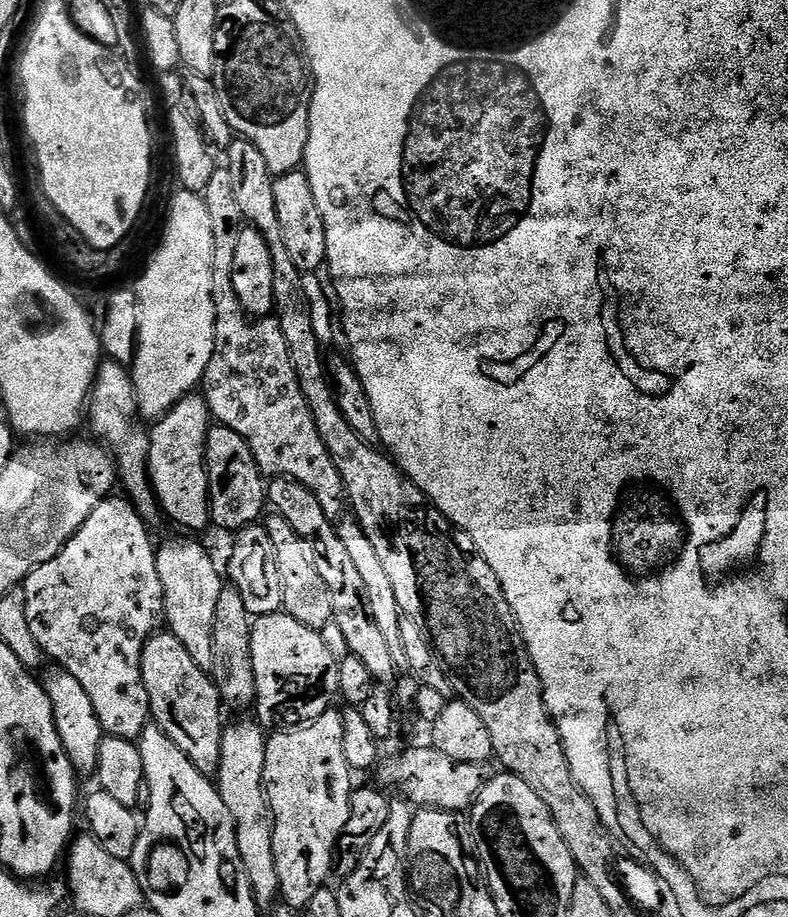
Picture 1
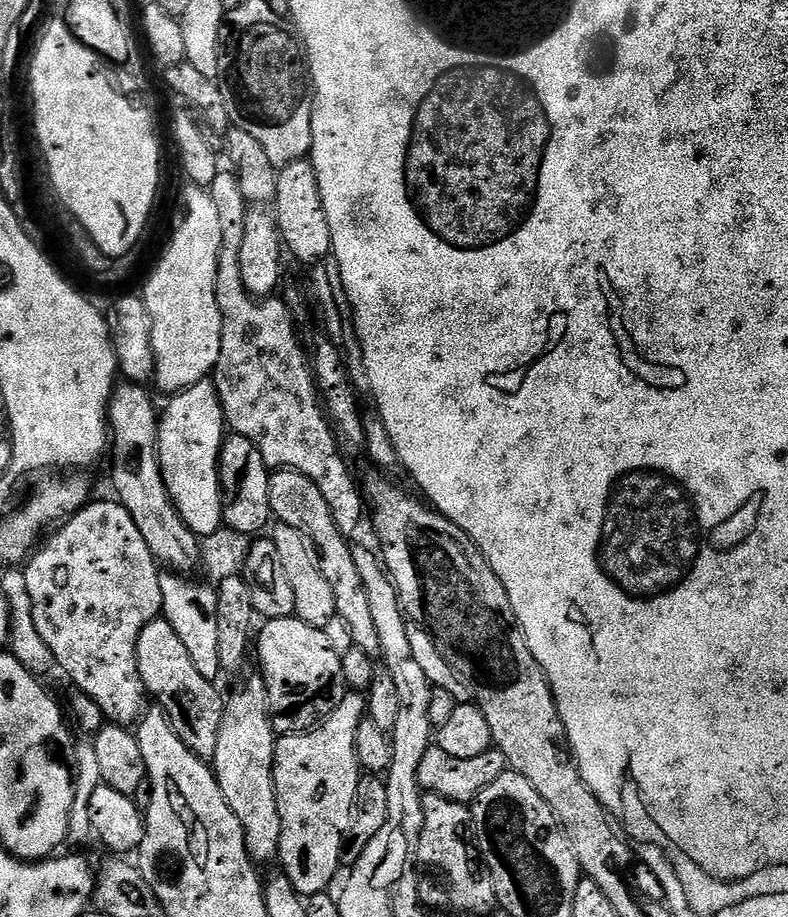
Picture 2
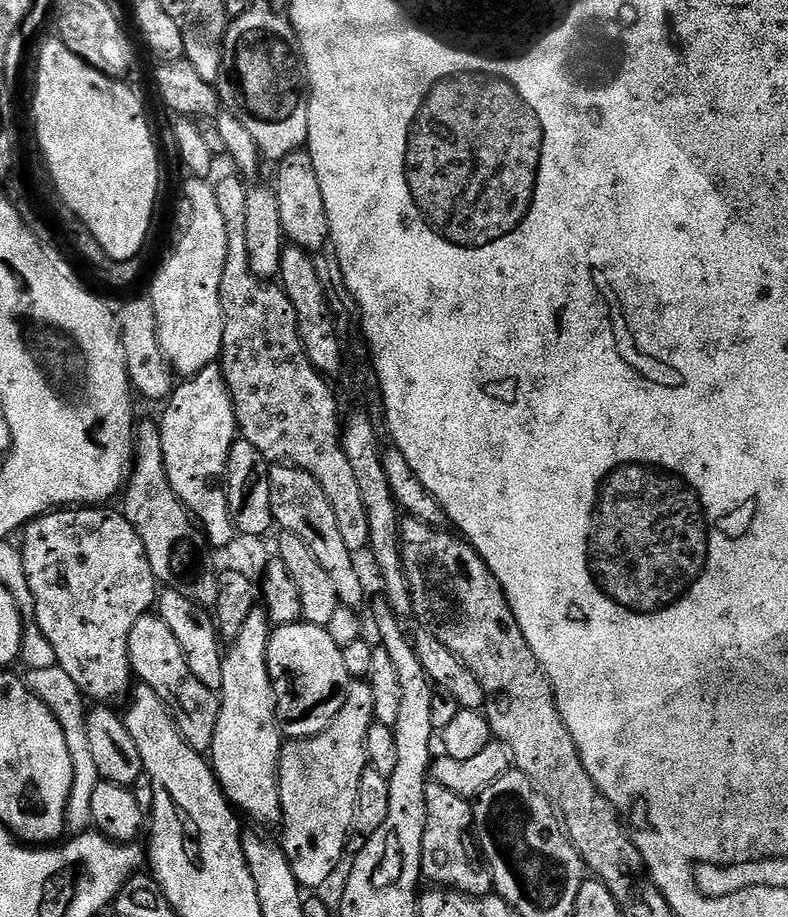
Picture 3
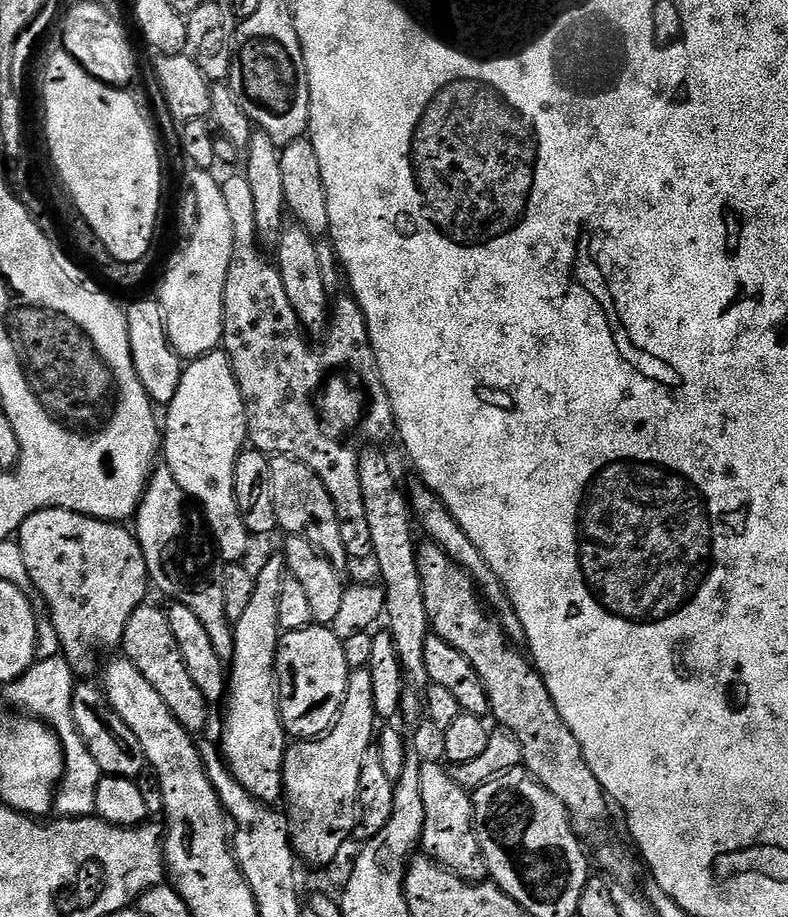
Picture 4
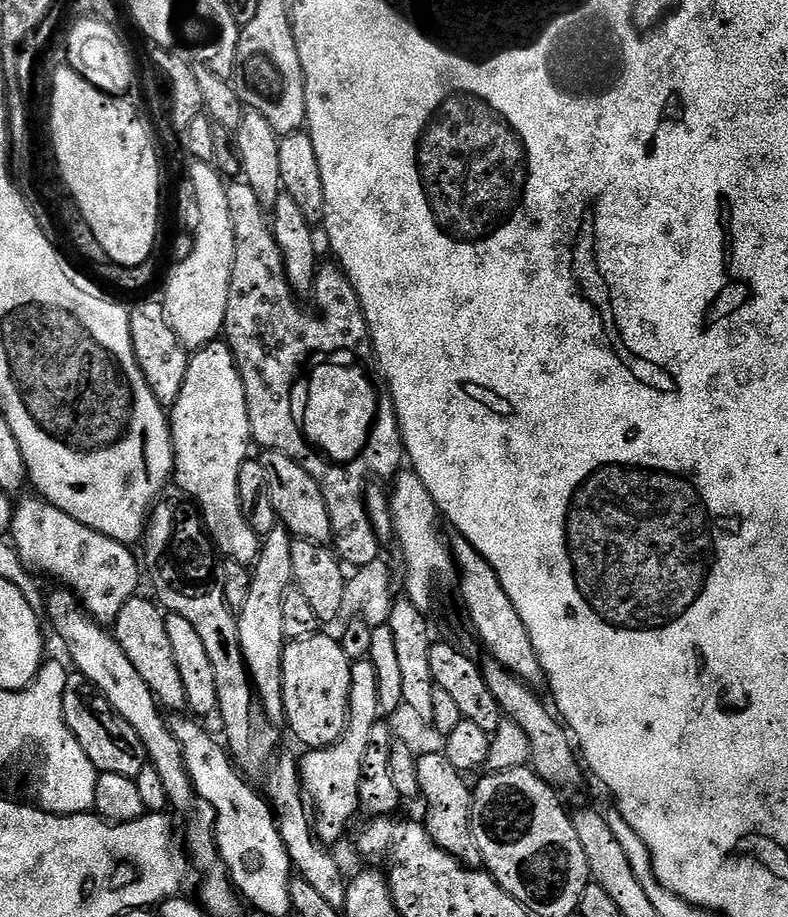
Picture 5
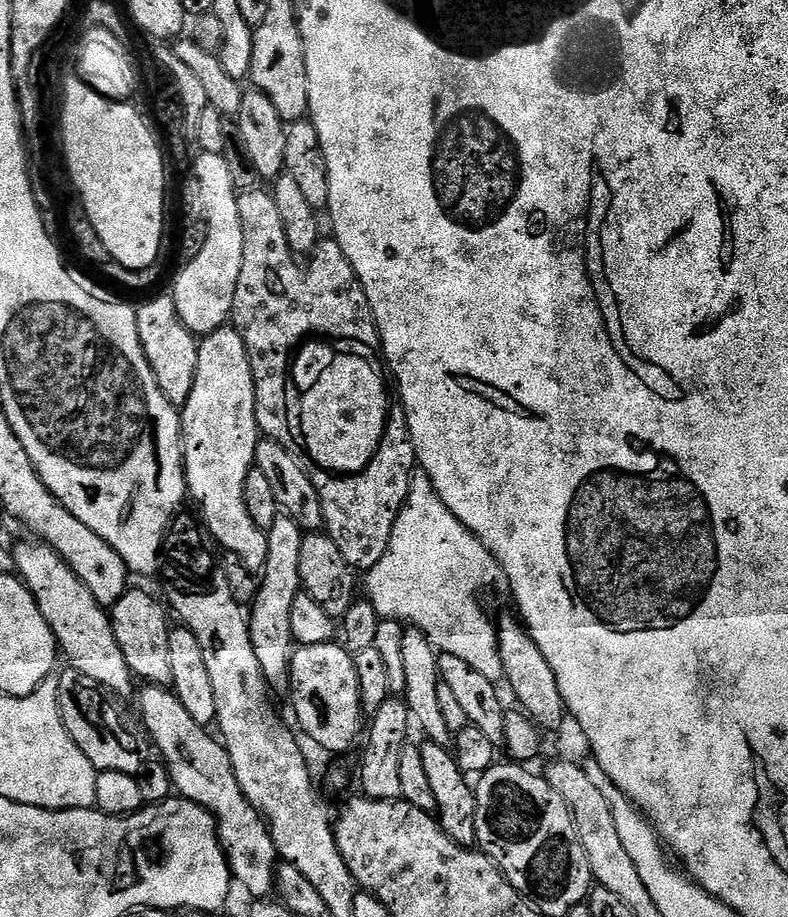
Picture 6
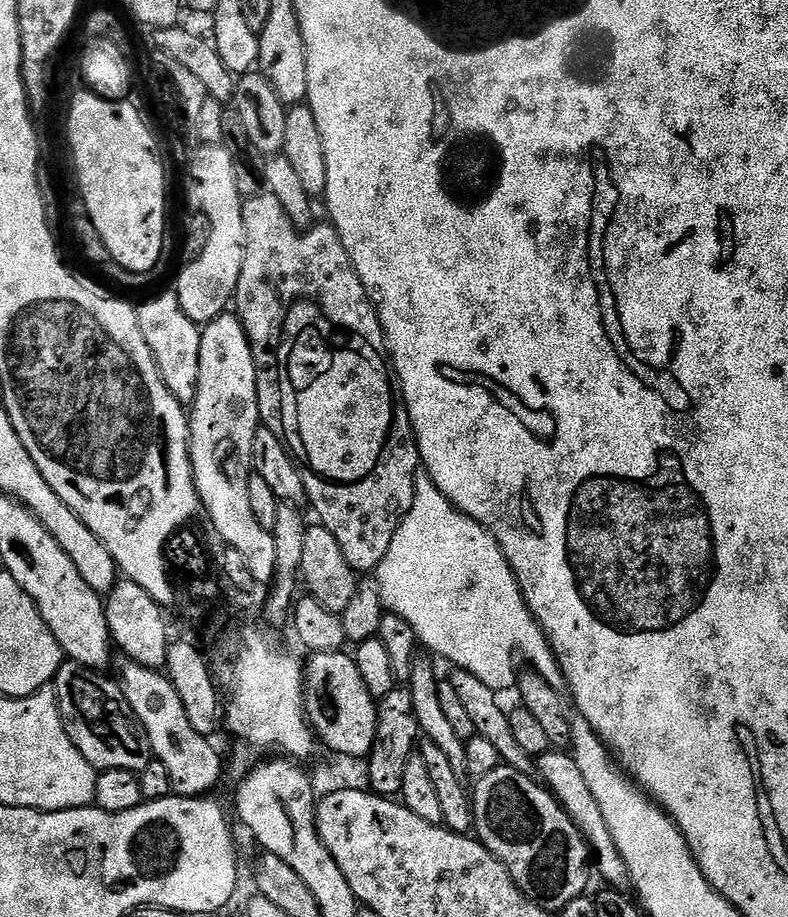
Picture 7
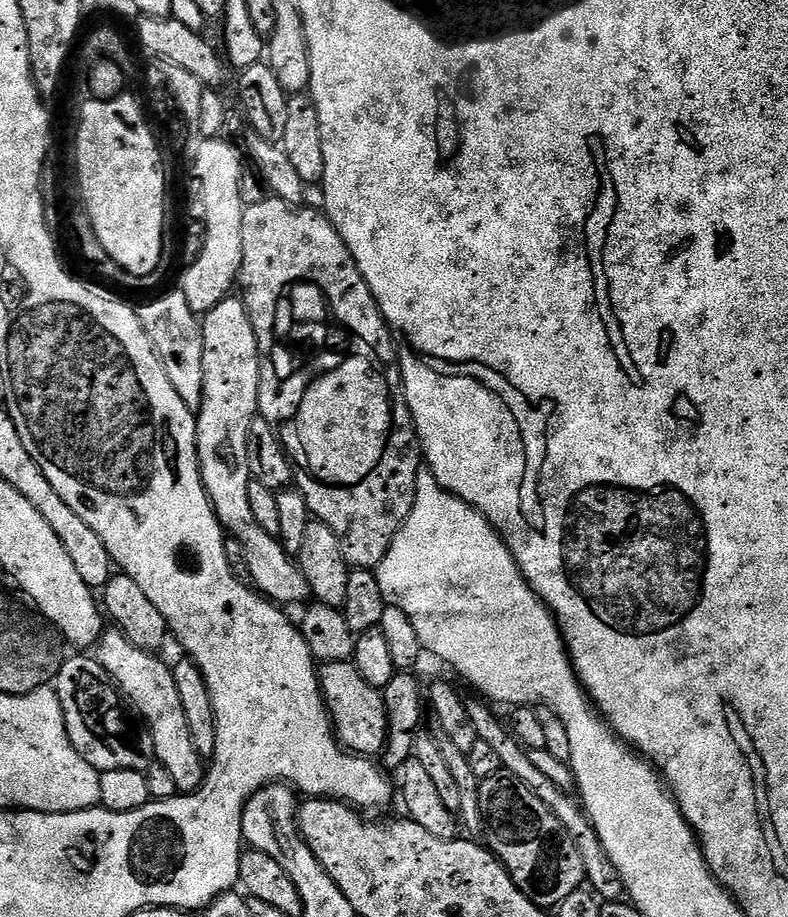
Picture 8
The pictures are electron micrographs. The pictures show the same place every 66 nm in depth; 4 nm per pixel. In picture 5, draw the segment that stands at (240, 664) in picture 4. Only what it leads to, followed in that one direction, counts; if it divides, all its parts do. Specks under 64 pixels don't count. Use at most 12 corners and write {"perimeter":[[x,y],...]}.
{"perimeter":[[270,530],[236,616],[258,703],[284,720],[282,610],[293,535]]}

